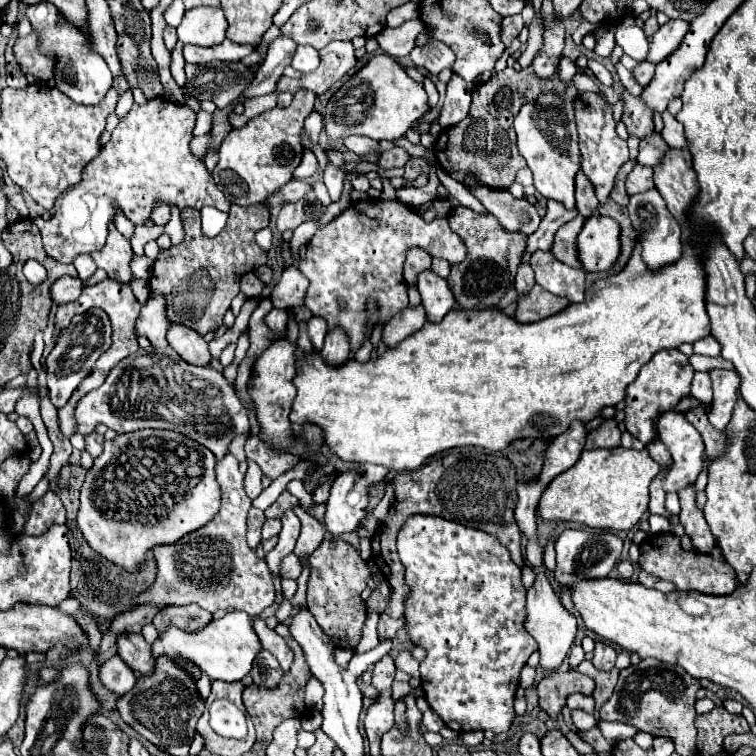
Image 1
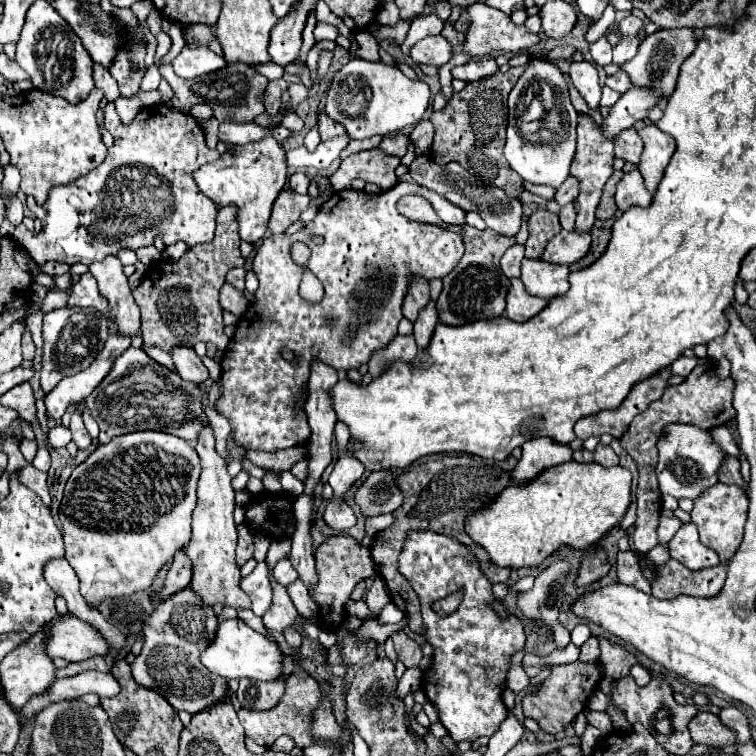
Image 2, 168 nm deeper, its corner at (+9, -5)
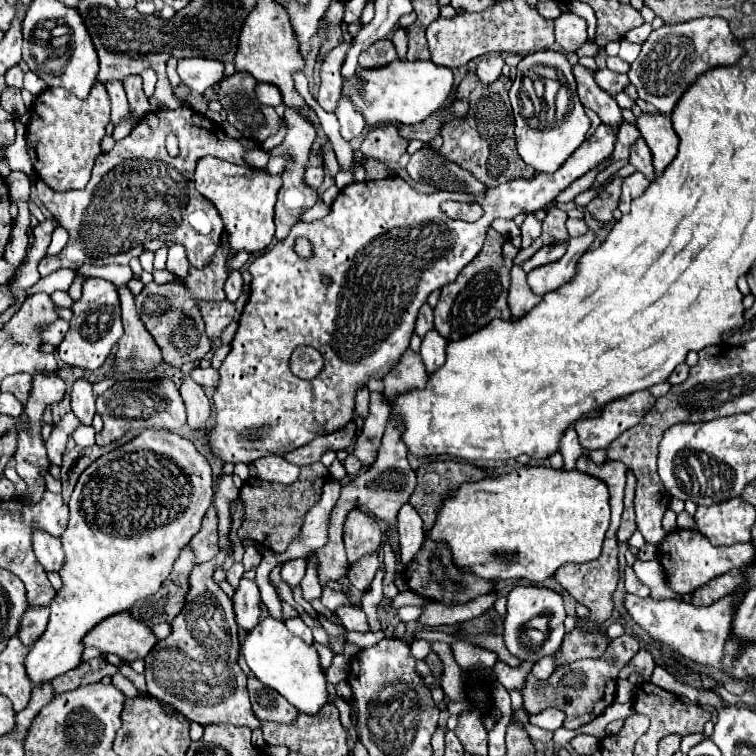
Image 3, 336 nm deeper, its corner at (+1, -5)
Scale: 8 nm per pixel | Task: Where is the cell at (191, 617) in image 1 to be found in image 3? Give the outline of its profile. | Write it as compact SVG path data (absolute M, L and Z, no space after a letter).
M220 550L210 562L198 564L190 572L190 588L184 600L182 612L172 620L172 632L168 638L160 640L146 656L146 686L148 692L170 706L174 706L186 720L206 724L228 722L234 726L258 728L260 722L252 716L246 674L238 666L238 628L234 622L232 600L224 590L212 580L212 574L224 562L224 552Z

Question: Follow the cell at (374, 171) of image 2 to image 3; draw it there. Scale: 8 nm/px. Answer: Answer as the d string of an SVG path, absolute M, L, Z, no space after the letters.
M390 124L388 128L376 128L368 132L360 150L364 158L376 158L380 162L398 162L400 156L406 152L406 146L408 142L398 136L398 128Z

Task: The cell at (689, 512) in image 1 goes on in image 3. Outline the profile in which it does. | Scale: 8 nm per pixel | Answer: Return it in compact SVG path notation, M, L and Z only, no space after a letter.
M674 530L658 546L658 560L664 568L664 574L670 582L670 588L676 594L692 594L700 584L706 584L718 574L724 574L732 568L742 568L752 560L752 544L734 544L734 546L712 546L698 530Z

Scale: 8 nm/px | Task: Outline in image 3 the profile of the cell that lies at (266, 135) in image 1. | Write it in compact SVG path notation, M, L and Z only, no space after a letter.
M212 156L202 158L196 166L196 190L218 208L232 250L258 252L272 242L274 204L280 186L282 178L268 174L264 168L250 170L246 166L222 166L222 160Z

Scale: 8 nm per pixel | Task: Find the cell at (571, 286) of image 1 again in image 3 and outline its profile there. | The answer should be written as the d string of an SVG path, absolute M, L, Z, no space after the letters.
M588 228L586 234L568 240L568 250L562 256L562 260L556 260L552 264L544 264L540 268L530 270L528 286L532 288L532 292L544 296L552 290L558 290L560 286L568 284L568 280L572 280L572 276L576 274L576 264L578 264L580 256L584 252L588 252L588 248L592 246L594 240L596 240L596 232L592 228Z

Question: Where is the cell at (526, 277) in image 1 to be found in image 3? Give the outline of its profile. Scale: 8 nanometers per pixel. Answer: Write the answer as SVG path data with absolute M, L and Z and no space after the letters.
M532 214L524 220L524 224L522 224L522 248L528 248L540 236L540 228L542 228L542 224Z

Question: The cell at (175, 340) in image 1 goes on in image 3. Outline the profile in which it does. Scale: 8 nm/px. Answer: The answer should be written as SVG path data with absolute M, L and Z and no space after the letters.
M196 366L196 368L190 372L190 378L192 378L194 382L198 382L200 386L204 386L204 388L216 388L216 384L220 382L218 370L214 370L214 368L200 368L200 366Z

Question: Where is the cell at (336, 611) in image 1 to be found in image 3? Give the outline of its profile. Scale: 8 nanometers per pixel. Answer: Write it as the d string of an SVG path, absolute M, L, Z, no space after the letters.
M352 510L344 524L344 542L348 562L356 564L364 556L370 556L380 550L382 546L380 524L374 518L362 514L360 510Z

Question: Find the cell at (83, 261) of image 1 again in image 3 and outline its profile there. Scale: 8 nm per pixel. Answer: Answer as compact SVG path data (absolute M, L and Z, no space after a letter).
M76 272L76 278L74 278L74 282L72 282L72 286L68 288L68 296L72 298L72 300L79 300L82 296L82 284L86 282L88 278L86 276L82 276L82 274L78 274Z

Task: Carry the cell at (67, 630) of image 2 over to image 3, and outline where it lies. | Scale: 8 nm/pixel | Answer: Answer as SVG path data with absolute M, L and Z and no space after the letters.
M120 612L96 624L82 638L82 644L84 648L98 648L102 656L116 654L120 660L132 662L144 658L156 644L156 638L146 624L134 620L128 612Z

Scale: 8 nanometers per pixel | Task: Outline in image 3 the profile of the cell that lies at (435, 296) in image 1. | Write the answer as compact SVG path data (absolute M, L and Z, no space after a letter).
M432 328L428 332L428 336L422 338L420 354L422 354L422 362L428 370L428 374L438 370L446 362L446 344L448 344L448 340L444 336L440 336L436 332L436 328Z

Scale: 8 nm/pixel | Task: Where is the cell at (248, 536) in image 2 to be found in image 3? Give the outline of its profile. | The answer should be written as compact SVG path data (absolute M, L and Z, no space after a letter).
M246 546L246 552L244 552L244 560L242 560L244 568L246 568L246 570L250 570L252 566L258 566L258 564L260 564L260 560L262 560L260 552L258 552L254 546Z

